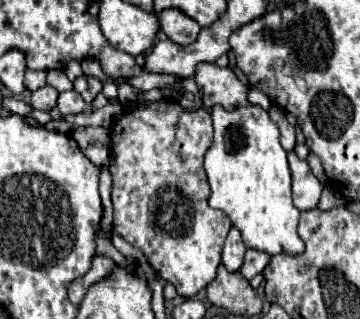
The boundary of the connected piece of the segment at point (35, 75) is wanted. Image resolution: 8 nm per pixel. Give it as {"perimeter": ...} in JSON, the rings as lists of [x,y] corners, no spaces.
{"perimeter":[[[27,70],[25,72],[25,86],[29,90],[37,90],[37,88],[45,86],[47,84],[45,80],[47,80],[47,72],[45,70]]]}

